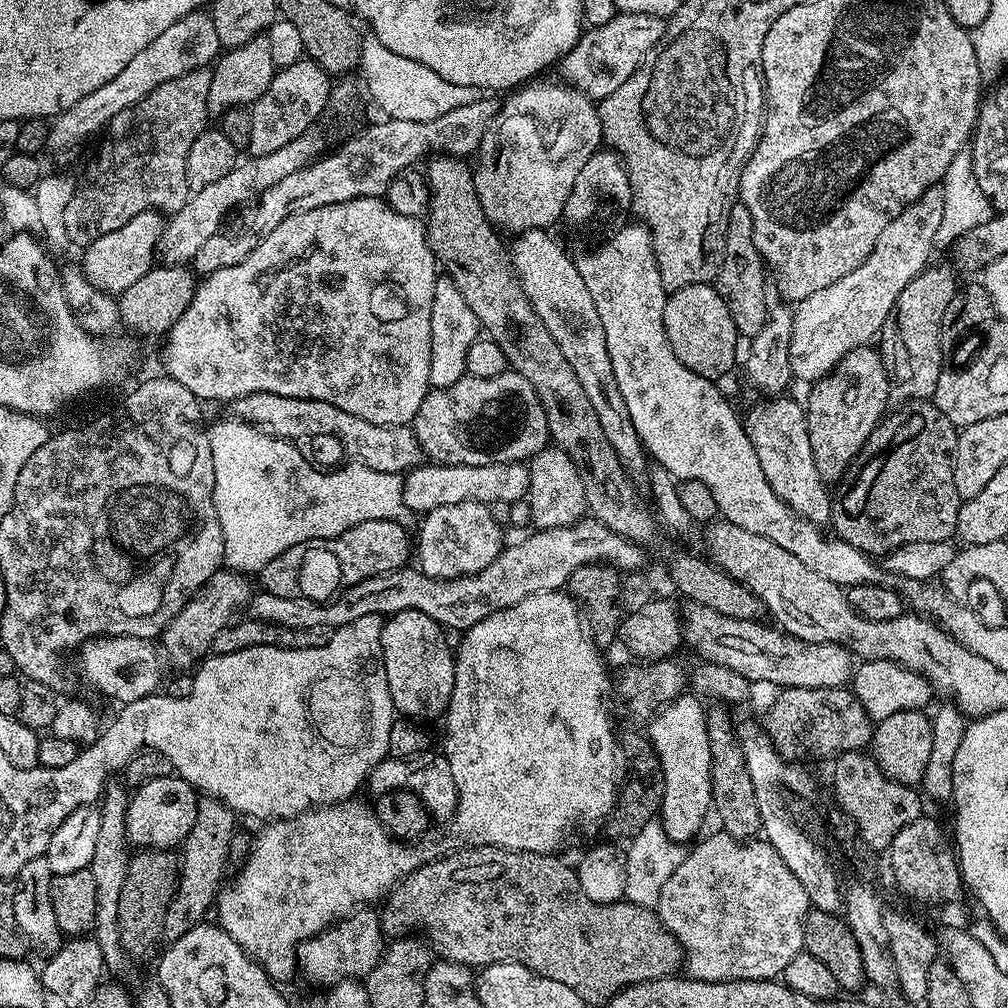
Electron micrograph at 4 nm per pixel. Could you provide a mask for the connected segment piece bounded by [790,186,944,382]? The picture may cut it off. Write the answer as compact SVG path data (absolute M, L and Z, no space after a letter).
M937 186L926 190L886 230L858 270L838 278L834 286L810 294L810 298L795 305L794 334L790 334L790 366L797 381L815 382L835 369L846 354L865 347L879 337L881 328L898 303L898 294L906 290L910 281L929 267L932 248L937 247L936 235L942 223L944 189Z

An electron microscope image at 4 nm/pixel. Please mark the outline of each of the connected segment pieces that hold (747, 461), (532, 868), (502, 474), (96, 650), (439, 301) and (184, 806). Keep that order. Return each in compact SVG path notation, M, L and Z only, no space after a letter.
M631 223L621 232L614 233L605 244L577 255L575 261L582 282L586 282L586 290L590 290L590 298L594 298L594 306L598 306L598 318L602 318L602 330L606 330L606 350L610 350L610 362L614 365L614 378L618 378L618 388L622 390L622 398L626 398L630 420L634 422L634 430L645 451L651 459L652 456L656 459L659 467L670 470L677 481L706 482L710 494L714 494L717 513L727 523L742 526L742 530L750 530L750 534L770 538L770 542L778 542L782 550L790 550L790 554L805 566L810 566L814 574L830 578L830 582L845 590L859 584L885 583L884 568L867 552L839 538L827 540L817 525L802 519L793 508L786 506L786 502L782 502L782 498L778 498L778 494L774 494L774 490L770 490L770 482L766 482L766 474L762 474L758 454L744 429L743 419L739 415L736 417L731 402L716 389L713 381L694 374L694 370L678 362L678 354L674 354L666 338L664 307L669 293L662 286L662 274L652 249L652 234L643 224Z
M464 846L459 850L461 852L456 852L453 856L444 854L439 860L433 860L430 864L423 864L416 871L404 877L387 896L383 897L384 909L379 909L378 919L381 929L389 937L395 938L421 932L423 939L431 944L433 953L437 957L454 964L487 966L503 960L521 964L554 982L562 982L562 986L570 986L570 990L574 990L578 994L578 998L582 998L585 1005L588 1006L592 1006L592 1004L607 1005L610 998L614 998L618 992L624 988L629 988L632 984L641 984L647 980L661 980L664 976L674 976L681 971L684 962L684 949L672 937L672 933L664 929L660 917L656 915L653 909L627 902L603 904L586 898L586 894L582 894L582 886L576 877L575 867L571 863L569 865L563 864L559 855L543 852L510 852L507 848L490 848L487 846Z
M421 462L403 477L404 506L409 513L423 514L438 506L450 506L454 502L510 502L523 501L528 495L528 470L523 463L487 464L486 466L462 466L461 464L437 464Z
M97 636L95 640L81 644L78 655L81 678L90 687L97 688L102 695L117 700L117 705L120 706L153 695L159 689L156 687L159 686L160 679L161 684L165 679L165 661L161 649L152 640L143 640L137 636Z
M441 275L434 286L434 302L430 302L430 378L432 388L449 388L466 375L466 354L481 335L478 318L459 292L451 277Z
M173 774L166 778L154 778L139 785L129 795L125 841L129 845L144 844L140 846L148 850L175 849L183 845L186 834L190 834L190 826L194 826L197 812L198 793L182 777Z

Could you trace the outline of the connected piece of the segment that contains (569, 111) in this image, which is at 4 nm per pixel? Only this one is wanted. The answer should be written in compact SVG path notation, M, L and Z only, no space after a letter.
M529 82L515 89L507 97L508 102L499 107L499 112L481 138L480 161L474 164L473 180L478 202L489 222L505 233L519 234L529 232L531 228L551 229L561 219L556 212L563 217L571 187L577 181L582 166L602 148L604 131L600 110L592 98L564 82L536 83L540 82Z

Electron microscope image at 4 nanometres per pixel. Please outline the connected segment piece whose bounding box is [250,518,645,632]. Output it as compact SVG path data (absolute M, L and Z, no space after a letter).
M581 518L565 528L546 528L533 531L531 534L533 536L528 536L517 544L509 543L501 551L500 556L494 558L494 562L490 562L490 566L486 566L486 570L482 570L477 576L435 580L420 571L419 567L405 566L393 572L378 574L374 578L366 578L366 582L358 582L354 586L345 588L335 598L323 602L310 598L278 598L278 594L260 590L250 601L250 609L252 608L250 616L253 620L286 626L290 630L316 632L321 630L320 628L328 628L327 630L341 628L350 622L355 622L358 618L366 618L366 614L378 614L387 618L402 610L422 610L422 614L430 614L430 618L434 618L434 622L438 622L445 630L451 630L451 628L463 630L482 622L482 618L498 610L506 610L514 606L514 602L522 602L522 598L530 598L530 594L563 589L568 583L570 574L574 574L574 570L587 564L610 564L617 570L640 570L645 567L645 549L641 545L627 540L624 536L619 536L617 532L610 530L594 518Z

